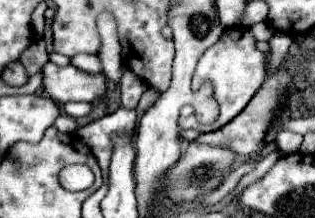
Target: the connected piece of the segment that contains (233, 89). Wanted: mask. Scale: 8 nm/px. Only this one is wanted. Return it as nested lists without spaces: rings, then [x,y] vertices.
[[[239,27],[227,29],[221,35],[221,39],[203,53],[203,57],[197,63],[195,75],[193,75],[193,91],[197,91],[205,83],[213,85],[213,95],[215,95],[215,99],[219,103],[219,111],[221,113],[211,125],[201,125],[201,123],[197,123],[193,109],[189,105],[185,105],[181,109],[179,127],[181,129],[195,129],[199,133],[217,131],[219,127],[227,125],[231,119],[235,119],[245,109],[245,105],[251,101],[251,97],[263,85],[265,77],[267,77],[267,61],[265,61],[265,55],[255,49],[255,39],[249,33],[249,29],[247,31],[239,31]]]

